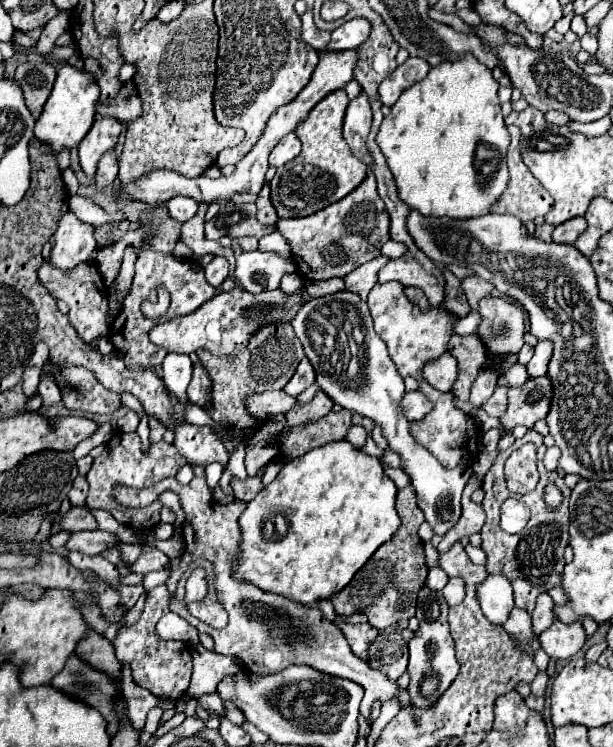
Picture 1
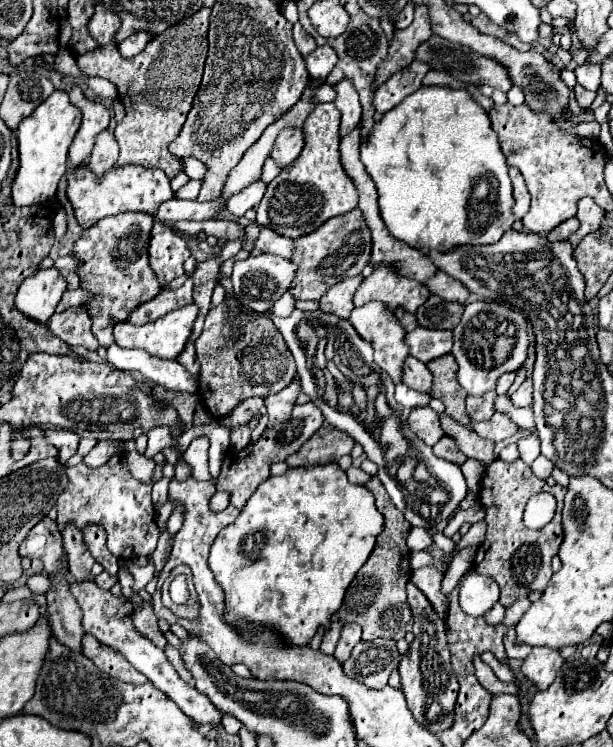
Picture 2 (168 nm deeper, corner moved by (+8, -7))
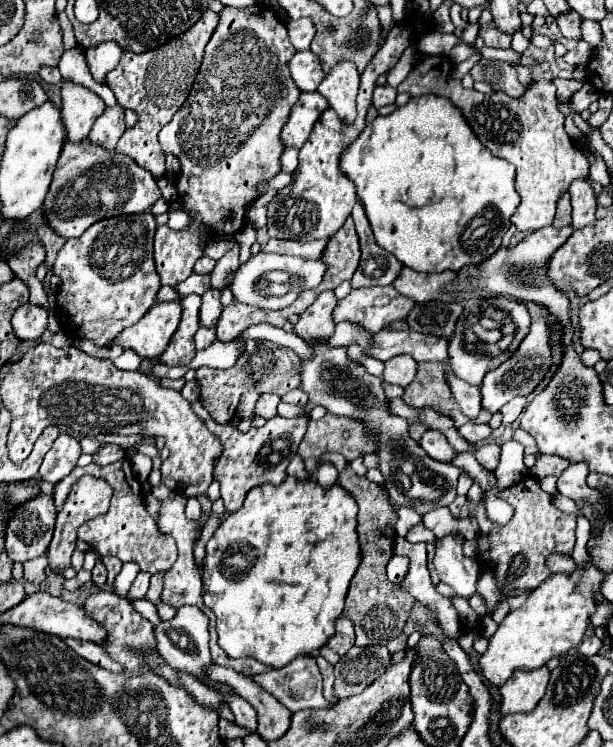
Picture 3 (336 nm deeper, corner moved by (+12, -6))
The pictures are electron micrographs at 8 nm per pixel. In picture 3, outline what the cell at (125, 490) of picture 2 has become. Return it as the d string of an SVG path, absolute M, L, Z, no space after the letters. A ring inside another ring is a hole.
M120 459L120 461L106 466L90 463L86 467L74 467L72 473L68 477L64 477L60 483L56 483L56 487L54 487L54 505L56 505L56 511L60 511L62 505L66 503L68 491L72 489L72 483L76 483L86 473L90 473L94 477L108 479L110 487L114 489L114 495L112 495L112 505L110 505L106 515L98 515L96 519L86 521L86 523L82 523L78 527L78 531L76 531L78 539L94 545L102 557L114 555L114 557L118 557L124 563L126 561L136 561L140 565L140 569L148 571L148 573L168 571L168 567L172 567L172 563L176 561L176 541L172 537L164 539L158 533L158 527L156 527L154 519L148 515L146 505L144 505L142 485L134 477L132 465L130 465L128 459Z

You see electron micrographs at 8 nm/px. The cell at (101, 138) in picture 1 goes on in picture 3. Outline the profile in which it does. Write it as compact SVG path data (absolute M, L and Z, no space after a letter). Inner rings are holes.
M66 81L62 91L62 119L66 123L66 133L70 143L80 143L88 137L94 121L104 113L104 101L86 89Z

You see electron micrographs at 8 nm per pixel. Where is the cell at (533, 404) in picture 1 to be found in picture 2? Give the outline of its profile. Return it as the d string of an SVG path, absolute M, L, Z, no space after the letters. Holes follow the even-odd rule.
M496 412L496 414L492 416L492 420L472 424L472 430L478 432L480 438L488 438L488 440L504 440L504 438L510 438L512 434L516 434L516 432L518 432L518 426L512 424L512 422L508 420L508 416Z

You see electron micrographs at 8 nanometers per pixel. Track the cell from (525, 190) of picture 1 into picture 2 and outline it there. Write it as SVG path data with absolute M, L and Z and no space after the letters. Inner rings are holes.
M510 168L510 178L512 178L512 186L514 186L514 198L516 198L516 204L514 204L512 210L514 210L514 216L520 220L528 212L530 196L528 196L524 178L520 176L520 172L516 168Z

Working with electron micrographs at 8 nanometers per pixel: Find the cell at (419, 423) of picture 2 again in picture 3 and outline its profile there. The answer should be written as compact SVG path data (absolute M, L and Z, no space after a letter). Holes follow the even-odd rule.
M428 429L420 437L420 445L432 459L438 459L438 461L452 461L452 457L456 455L456 451L446 441L446 437L436 429Z

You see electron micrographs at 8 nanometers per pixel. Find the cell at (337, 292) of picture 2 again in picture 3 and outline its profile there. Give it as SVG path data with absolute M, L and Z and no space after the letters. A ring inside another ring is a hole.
M324 291L318 295L318 299L300 315L300 321L294 325L294 333L302 339L330 339L334 331L334 307L338 299L334 291Z

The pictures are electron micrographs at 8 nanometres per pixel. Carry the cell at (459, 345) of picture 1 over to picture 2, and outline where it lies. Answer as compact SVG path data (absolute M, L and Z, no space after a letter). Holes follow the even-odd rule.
M452 354L440 356L432 362L428 362L428 370L434 376L432 382L432 390L428 392L432 398L438 398L440 402L444 402L446 406L446 414L452 416L456 422L468 426L470 418L466 416L466 392L464 388L460 388L460 384L456 382L456 360Z

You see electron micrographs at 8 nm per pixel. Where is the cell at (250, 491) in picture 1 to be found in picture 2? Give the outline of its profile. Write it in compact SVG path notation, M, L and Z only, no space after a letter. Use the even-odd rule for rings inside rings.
M308 402L302 406L294 406L290 420L286 420L284 424L264 430L264 434L256 442L250 442L244 450L232 450L230 448L230 452L222 460L220 476L216 480L216 490L228 492L230 504L236 506L238 510L242 510L244 504L248 502L248 498L256 492L258 484L270 476L270 466L274 462L282 462L288 456L292 456L294 452L298 452L300 446L322 426L322 422L324 422L324 416L322 416L320 408L316 408L316 404Z

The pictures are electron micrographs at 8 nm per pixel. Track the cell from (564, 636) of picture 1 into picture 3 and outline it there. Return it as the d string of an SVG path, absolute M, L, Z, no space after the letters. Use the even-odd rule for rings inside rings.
M546 665L534 671L524 671L524 669L514 671L514 675L500 687L502 693L500 711L504 715L516 711L522 713L532 711L546 693L548 679L550 679L550 671Z

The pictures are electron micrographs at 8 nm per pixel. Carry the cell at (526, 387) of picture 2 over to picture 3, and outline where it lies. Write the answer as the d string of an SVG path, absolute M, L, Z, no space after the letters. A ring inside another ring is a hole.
M514 397L512 401L508 401L502 409L500 409L500 413L502 413L502 417L504 417L504 425L508 425L508 423L512 423L520 413L522 413L522 409L526 407L526 397Z

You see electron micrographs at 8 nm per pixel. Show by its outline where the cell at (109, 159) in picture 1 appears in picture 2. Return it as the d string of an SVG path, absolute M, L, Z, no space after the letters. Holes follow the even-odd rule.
M106 128L104 134L96 136L96 144L92 148L90 154L90 170L96 174L104 174L106 170L110 170L116 164L118 158L118 142L114 138L114 132L110 128Z

